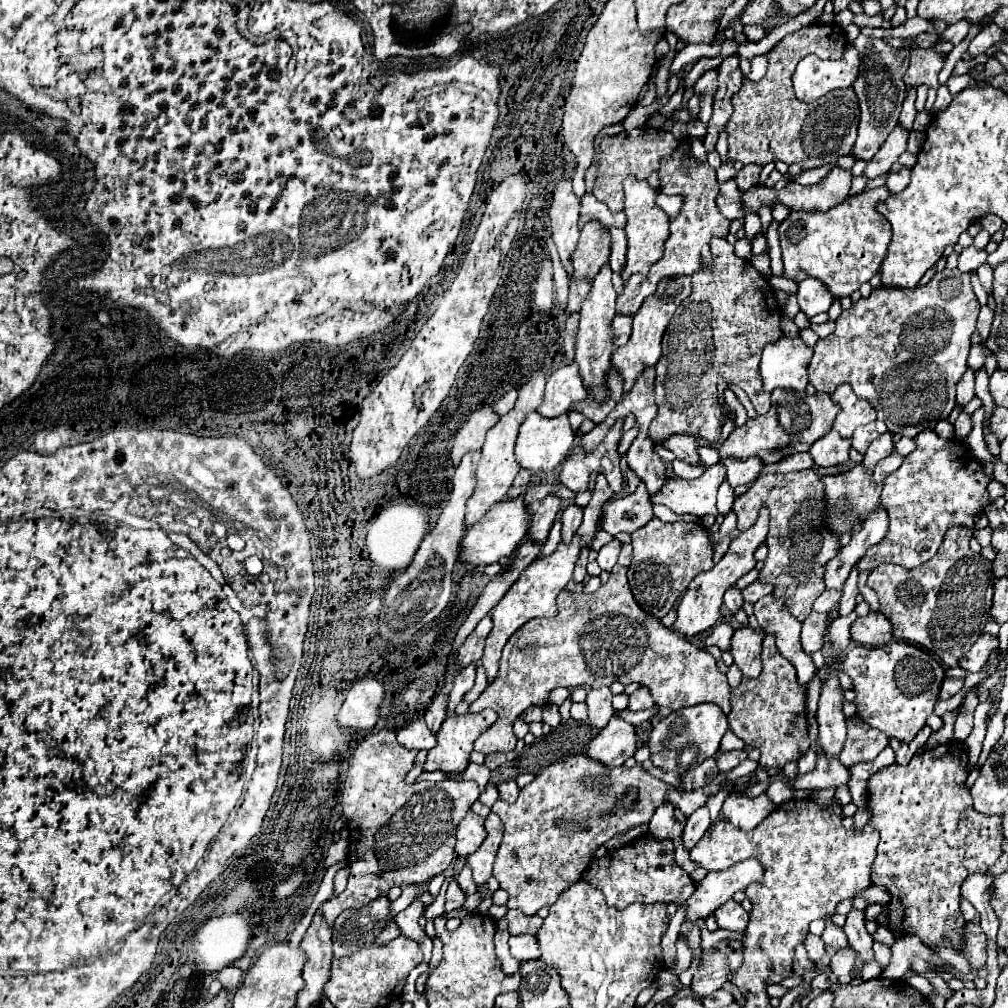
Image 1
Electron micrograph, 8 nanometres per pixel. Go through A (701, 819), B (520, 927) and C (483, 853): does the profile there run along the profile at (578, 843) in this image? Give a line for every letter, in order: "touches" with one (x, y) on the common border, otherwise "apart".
A: touches (696, 809)
B: touches (523, 911)
C: touches (501, 839)

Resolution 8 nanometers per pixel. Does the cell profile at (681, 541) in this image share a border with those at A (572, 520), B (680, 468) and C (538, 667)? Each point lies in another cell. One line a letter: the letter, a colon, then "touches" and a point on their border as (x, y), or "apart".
A: apart
B: apart
C: touches (635, 598)

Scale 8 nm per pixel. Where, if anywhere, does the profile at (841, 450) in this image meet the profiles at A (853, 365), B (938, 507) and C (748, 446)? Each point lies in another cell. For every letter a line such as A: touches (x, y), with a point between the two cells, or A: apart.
A: apart
B: apart
C: touches (818, 439)

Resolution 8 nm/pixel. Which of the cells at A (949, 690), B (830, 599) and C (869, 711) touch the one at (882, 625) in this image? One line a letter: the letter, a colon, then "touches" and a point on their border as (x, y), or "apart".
A: apart
B: apart
C: touches (873, 645)

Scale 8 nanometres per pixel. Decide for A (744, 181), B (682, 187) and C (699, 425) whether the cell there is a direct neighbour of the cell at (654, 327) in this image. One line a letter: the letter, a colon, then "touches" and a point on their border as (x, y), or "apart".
A: apart
B: touches (656, 287)
C: touches (670, 321)

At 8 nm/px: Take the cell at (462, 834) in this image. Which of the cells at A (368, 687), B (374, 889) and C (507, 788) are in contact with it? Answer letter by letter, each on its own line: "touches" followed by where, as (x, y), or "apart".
A: apart
B: touches (456, 829)
C: apart

